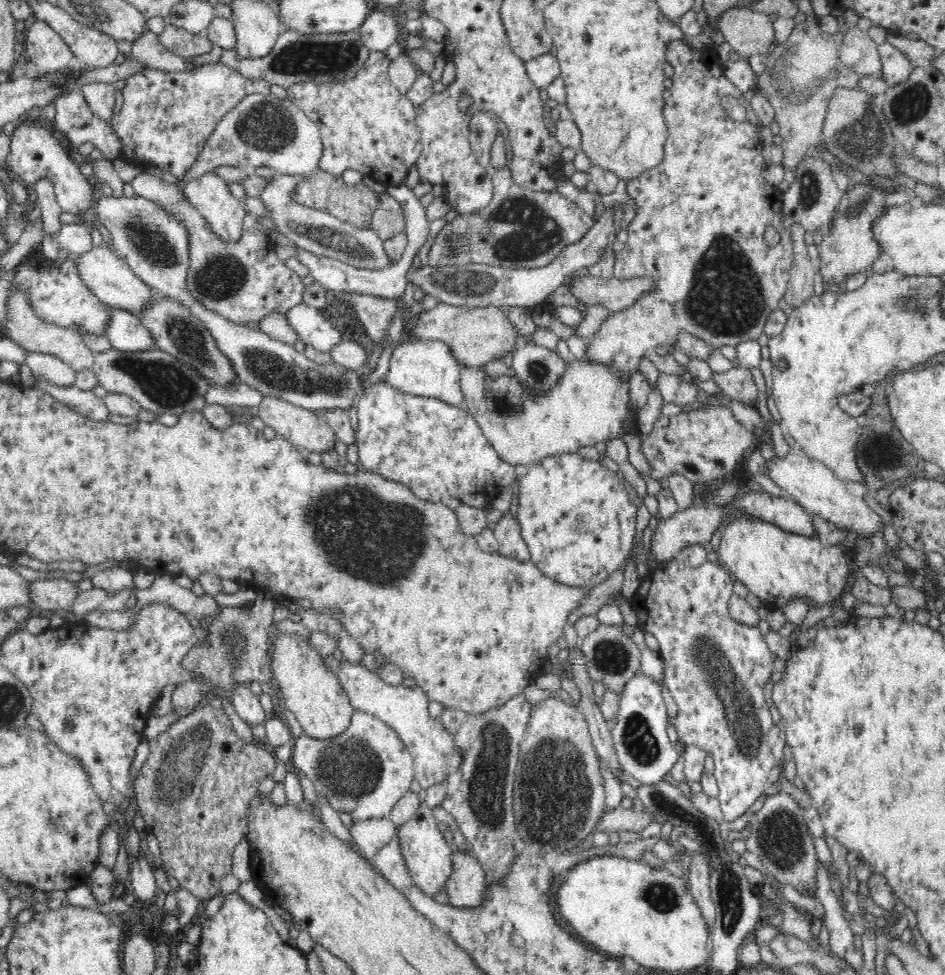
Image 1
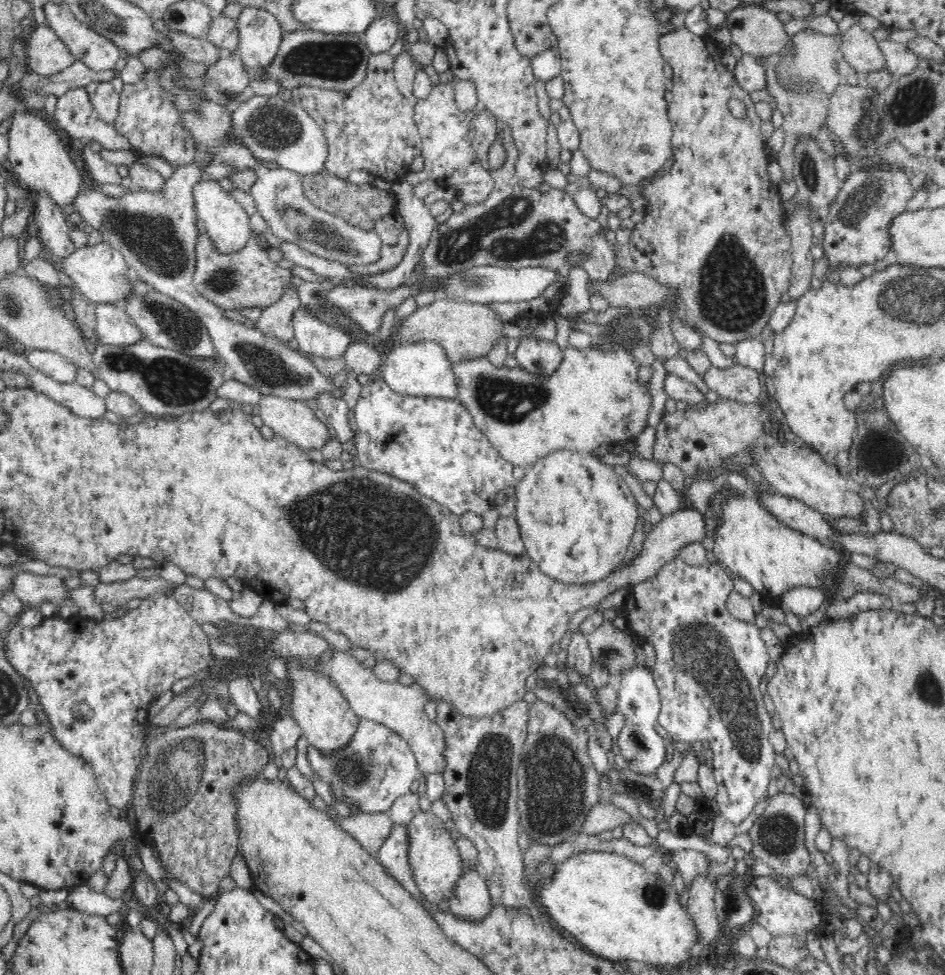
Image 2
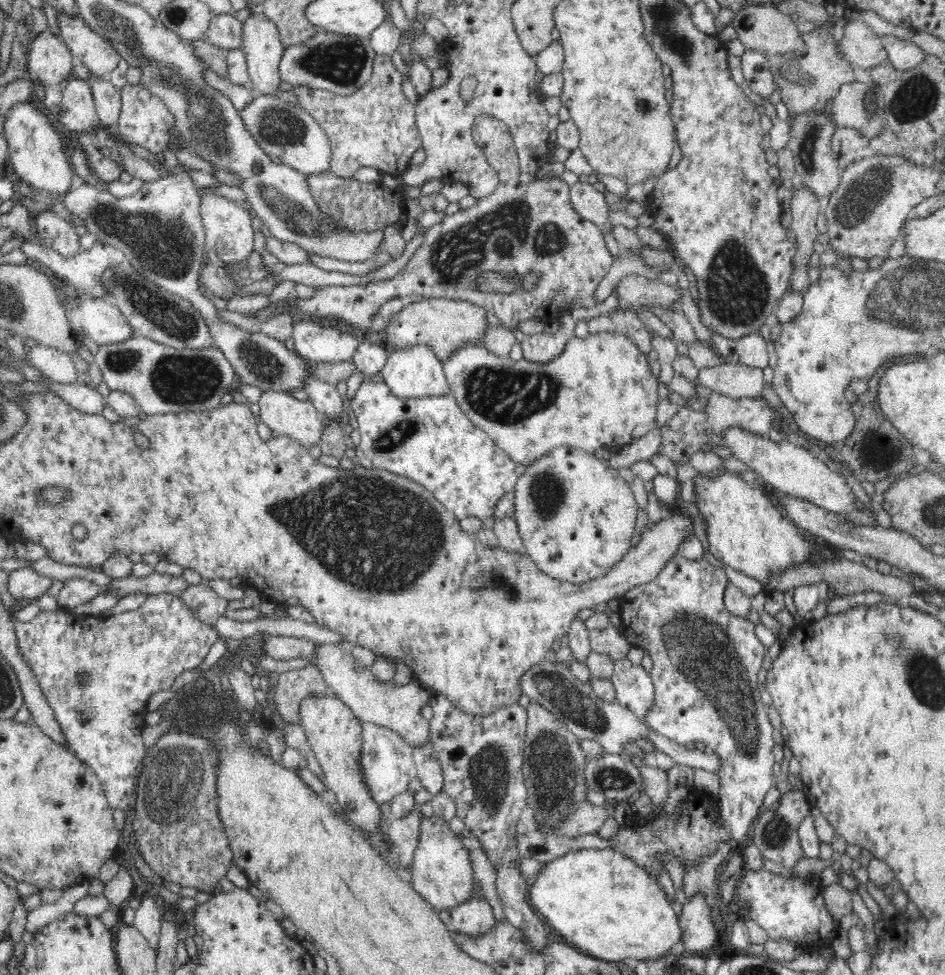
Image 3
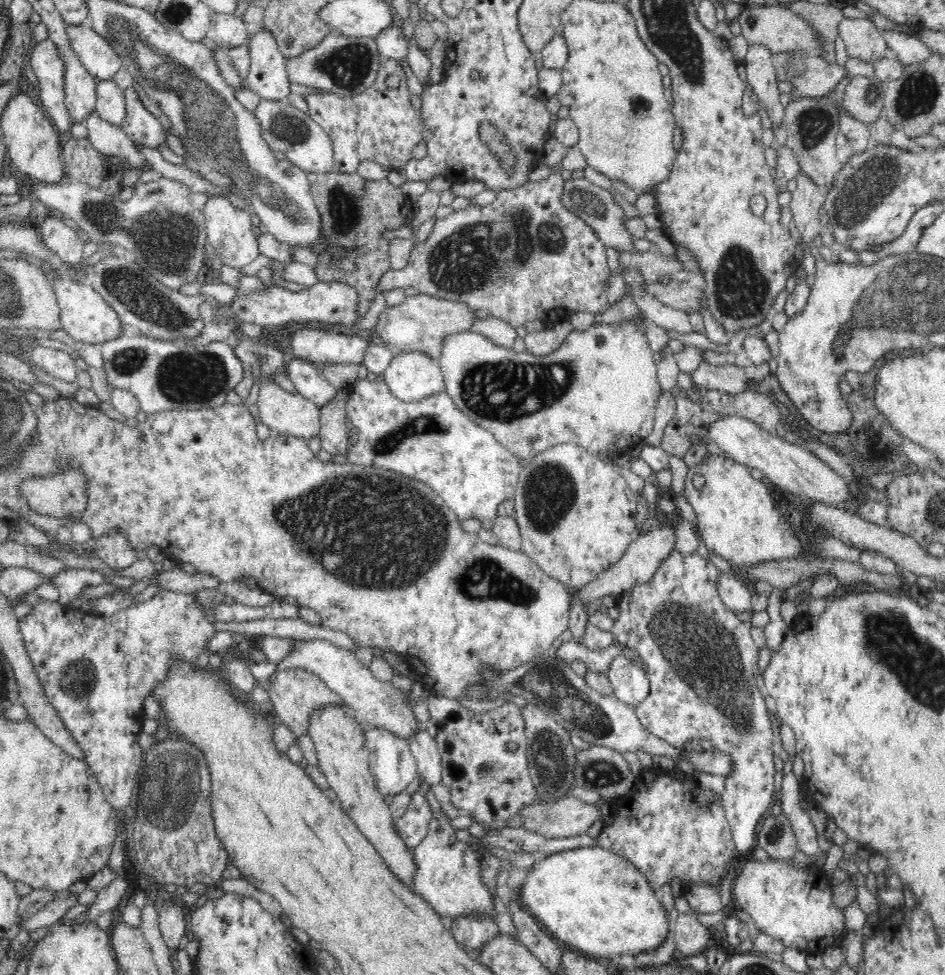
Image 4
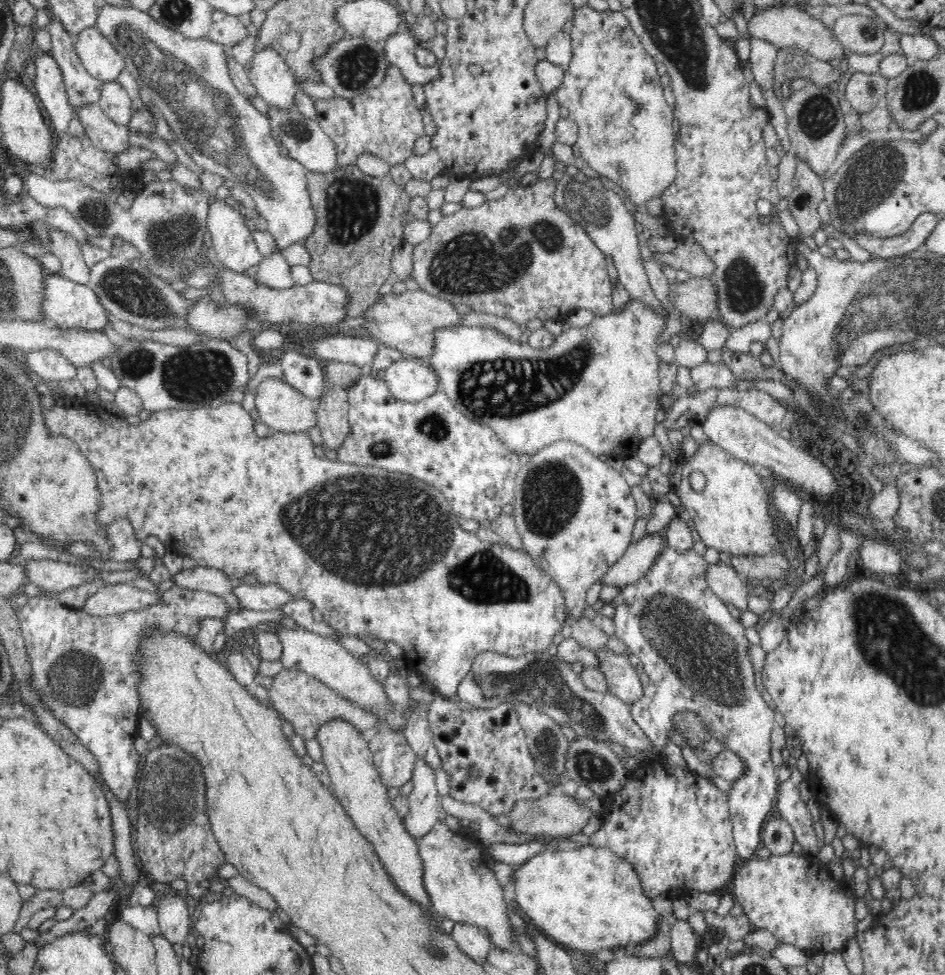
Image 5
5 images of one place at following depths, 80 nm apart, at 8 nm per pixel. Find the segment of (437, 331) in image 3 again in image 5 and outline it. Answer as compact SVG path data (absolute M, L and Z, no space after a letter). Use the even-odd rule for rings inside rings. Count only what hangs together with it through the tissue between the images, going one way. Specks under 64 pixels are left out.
M424 289L417 291L405 291L400 294L393 292L386 294L383 298L377 299L362 314L365 325L362 329L364 334L375 338L382 345L397 348L404 357L417 357L428 360L433 351L433 342L435 341L433 332L437 328L447 327L450 325L462 325L460 313L462 308L454 305L452 302L428 294Z

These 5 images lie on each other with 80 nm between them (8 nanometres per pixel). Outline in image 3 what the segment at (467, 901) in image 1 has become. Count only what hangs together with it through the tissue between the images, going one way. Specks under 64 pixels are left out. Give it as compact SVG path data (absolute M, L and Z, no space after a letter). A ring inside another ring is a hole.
M474 884L474 896L468 902L462 902L454 906L451 912L450 928L456 929L458 933L468 934L472 937L476 934L491 932L495 926L495 916L491 906L481 892L481 886Z

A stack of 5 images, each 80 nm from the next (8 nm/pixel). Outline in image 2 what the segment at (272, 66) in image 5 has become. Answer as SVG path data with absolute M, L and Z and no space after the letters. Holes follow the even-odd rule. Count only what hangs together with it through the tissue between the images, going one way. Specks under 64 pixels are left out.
M243 7L237 20L239 43L236 52L251 76L264 78L264 70L280 48L282 27L266 9Z

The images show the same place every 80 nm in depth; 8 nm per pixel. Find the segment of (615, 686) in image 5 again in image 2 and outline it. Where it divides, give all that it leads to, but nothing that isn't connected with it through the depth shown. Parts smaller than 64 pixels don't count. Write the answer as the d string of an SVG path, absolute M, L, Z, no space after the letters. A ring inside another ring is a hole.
M642 663L622 671L619 676L617 710L624 715L626 724L622 727L617 744L628 768L638 774L653 776L656 768L668 763L664 761L666 741L660 737L662 731L658 726L661 702L656 681Z

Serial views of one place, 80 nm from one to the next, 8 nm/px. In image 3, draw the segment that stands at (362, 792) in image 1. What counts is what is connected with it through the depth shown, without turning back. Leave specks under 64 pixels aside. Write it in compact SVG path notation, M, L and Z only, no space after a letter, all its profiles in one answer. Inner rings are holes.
M364 723L361 727L362 752L358 765L368 793L378 805L392 802L396 795L408 792L408 784L417 777L413 748L396 731L373 723Z

